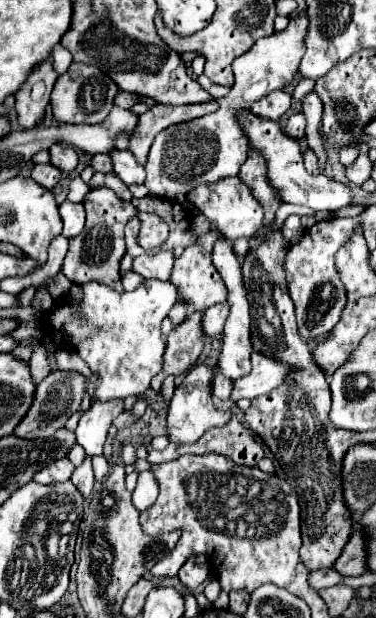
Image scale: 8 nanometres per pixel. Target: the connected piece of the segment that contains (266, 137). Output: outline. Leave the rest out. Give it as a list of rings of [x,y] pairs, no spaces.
[[[250,109],[238,111],[236,121],[240,129],[244,131],[248,139],[250,151],[256,151],[264,157],[266,161],[266,177],[270,187],[278,193],[278,199],[282,203],[292,203],[292,205],[306,205],[312,211],[338,211],[340,207],[352,205],[352,195],[350,189],[344,183],[338,183],[334,179],[328,179],[326,175],[312,177],[304,169],[304,155],[300,149],[300,143],[292,137],[288,137],[278,121],[254,115]]]

